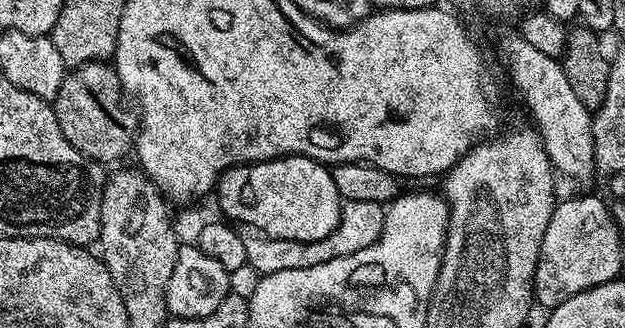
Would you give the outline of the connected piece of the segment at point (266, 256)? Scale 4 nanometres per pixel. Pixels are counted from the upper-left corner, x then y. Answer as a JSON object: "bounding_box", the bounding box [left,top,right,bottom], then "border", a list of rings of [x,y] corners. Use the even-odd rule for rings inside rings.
{"bounding_box":[240,200,385,276],"border":[[[354,200],[353,202],[344,202],[340,207],[340,219],[330,232],[322,240],[313,242],[303,242],[302,240],[282,240],[281,238],[272,238],[269,234],[262,234],[258,230],[244,228],[240,230],[242,244],[246,244],[246,260],[260,276],[273,274],[274,272],[290,272],[298,268],[314,268],[318,264],[326,264],[326,260],[338,260],[338,256],[350,256],[354,252],[362,252],[362,248],[370,248],[382,236],[382,224],[384,223],[385,207],[378,202],[370,200]]]}

